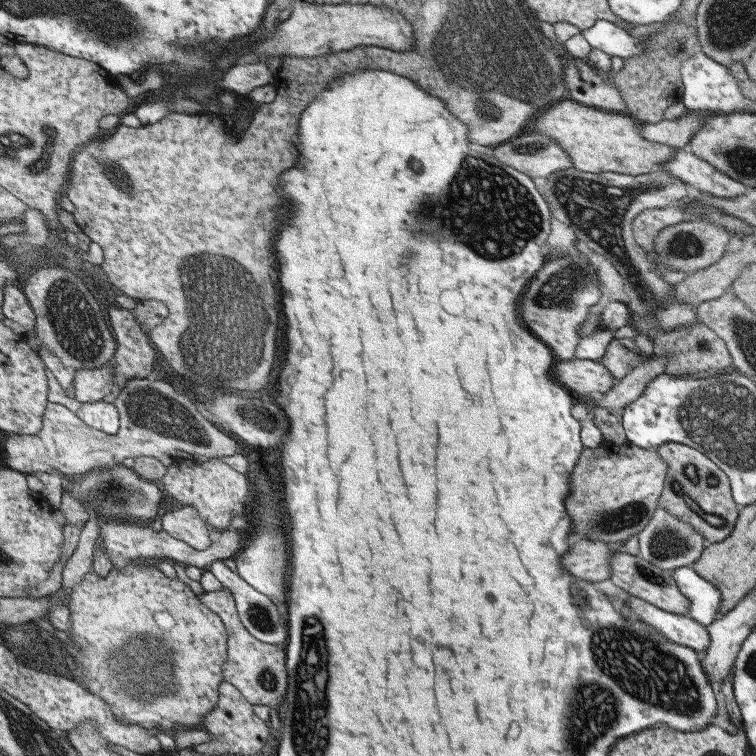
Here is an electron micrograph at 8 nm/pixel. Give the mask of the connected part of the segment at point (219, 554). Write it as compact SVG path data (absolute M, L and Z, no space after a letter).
M104 521L100 532L100 540L103 547L109 551L109 557L113 561L114 566L125 569L129 563L145 560L155 563L157 560L170 560L182 563L185 567L188 565L198 566L203 570L210 570L210 566L219 560L225 558L233 558L242 548L243 538L239 531L225 529L221 532L218 541L213 542L211 547L205 550L193 548L183 540L177 540L175 536L167 532L165 529L159 531L153 530L149 522L140 521Z

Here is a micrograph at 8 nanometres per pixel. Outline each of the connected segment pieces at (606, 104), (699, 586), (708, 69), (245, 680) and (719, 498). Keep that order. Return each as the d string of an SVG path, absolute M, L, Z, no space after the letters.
M573 59L566 66L567 92L572 101L588 107L604 108L605 111L621 112L625 101L610 78L601 78L591 66Z
M691 566L672 570L679 591L689 599L686 616L707 628L718 616L720 594L717 587L699 576Z
M701 52L691 55L689 60L681 63L679 74L681 74L683 86L680 103L686 109L705 113L719 112L719 114L751 112L753 101L741 95L741 88L737 84L737 80L729 74L727 67L711 60L707 55Z
M226 588L219 591L204 592L199 598L207 607L222 616L227 629L227 662L223 668L224 676L229 684L236 689L251 704L277 705L283 700L285 694L285 652L282 644L265 644L247 633L237 620L233 597Z
M663 443L654 449L667 465L665 487L662 489L659 506L671 512L671 515L687 521L710 543L728 538L742 507L734 502L730 494L730 482L726 473L704 453L685 444Z

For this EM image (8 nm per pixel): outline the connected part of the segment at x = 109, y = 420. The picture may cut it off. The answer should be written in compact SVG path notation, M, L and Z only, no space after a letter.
M103 400L90 403L82 403L77 409L76 416L88 426L107 432L117 434L120 429L120 412L116 403Z

